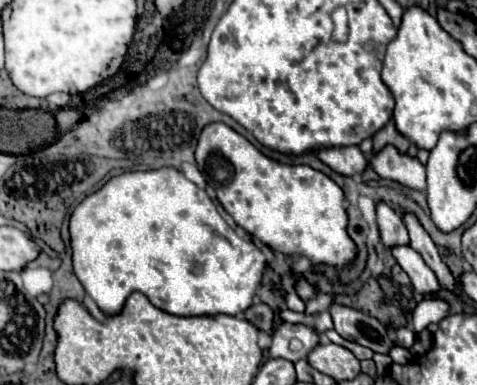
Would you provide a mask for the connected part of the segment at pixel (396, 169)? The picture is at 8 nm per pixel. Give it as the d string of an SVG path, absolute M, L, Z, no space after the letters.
M384 148L384 152L372 154L370 164L380 178L400 182L412 190L426 190L426 168L418 158L410 158L408 154L400 156L396 148Z

